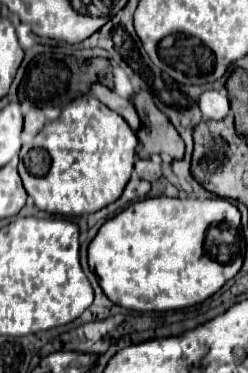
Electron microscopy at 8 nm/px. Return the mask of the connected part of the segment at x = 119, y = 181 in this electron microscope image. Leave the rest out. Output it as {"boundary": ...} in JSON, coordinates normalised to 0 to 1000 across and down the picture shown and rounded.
{"boundary":[[[327,255],[254,287],[246,314],[190,330],[117,394],[85,405],[77,464],[141,550],[190,571],[327,582],[464,544],[528,480],[560,405],[552,357],[407,282],[375,255]]]}

